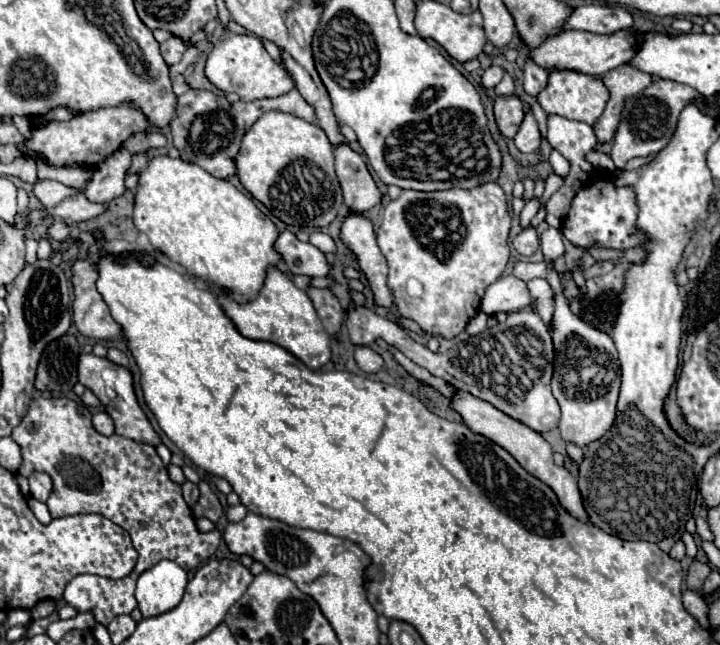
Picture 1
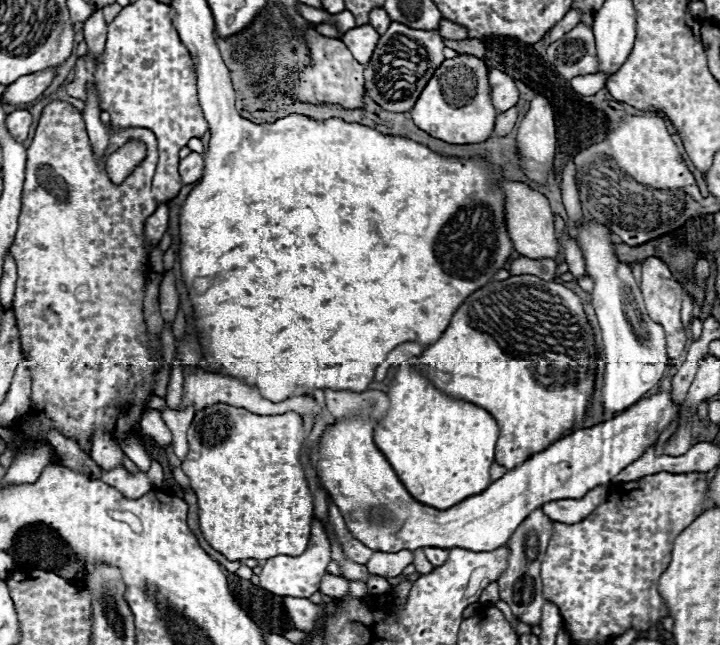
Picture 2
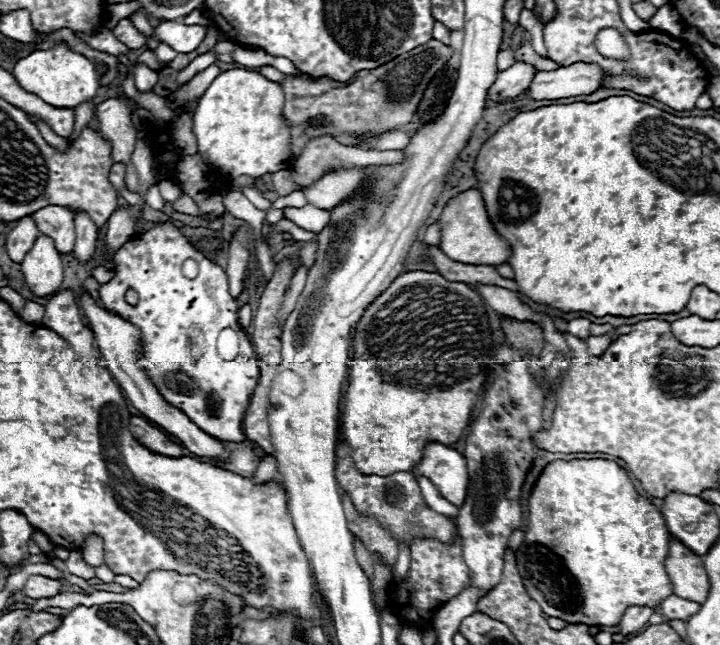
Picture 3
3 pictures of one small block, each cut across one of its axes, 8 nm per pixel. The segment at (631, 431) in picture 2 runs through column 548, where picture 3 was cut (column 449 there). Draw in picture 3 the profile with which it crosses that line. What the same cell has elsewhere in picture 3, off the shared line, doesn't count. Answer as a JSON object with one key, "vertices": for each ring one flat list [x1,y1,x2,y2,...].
{"vertices":[[428,442,420,464,412,470,416,476,428,478,436,490,454,506,462,506,468,488,468,468,464,456,452,446]]}

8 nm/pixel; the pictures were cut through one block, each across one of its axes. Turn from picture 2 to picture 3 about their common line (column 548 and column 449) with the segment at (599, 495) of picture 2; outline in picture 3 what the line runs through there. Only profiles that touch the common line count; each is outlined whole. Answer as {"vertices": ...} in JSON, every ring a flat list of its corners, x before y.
{"vertices":[[418,478,418,484,420,484,420,490,422,490,422,496,424,496,424,502,434,510,434,512,438,512,438,514,442,514,442,516,448,516,448,518,458,518,458,508,454,506,454,504,450,504,446,498,442,498,440,494,438,494,438,490,432,486,432,482,430,480,426,480,426,478]]}

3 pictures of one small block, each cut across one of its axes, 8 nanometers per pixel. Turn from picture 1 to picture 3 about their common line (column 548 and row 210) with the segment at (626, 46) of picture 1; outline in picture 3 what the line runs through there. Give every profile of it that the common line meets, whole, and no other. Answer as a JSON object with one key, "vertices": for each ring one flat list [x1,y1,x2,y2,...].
{"vertices":[[46,206,32,214,38,230,50,236,60,254,74,250,74,214,64,206]]}

